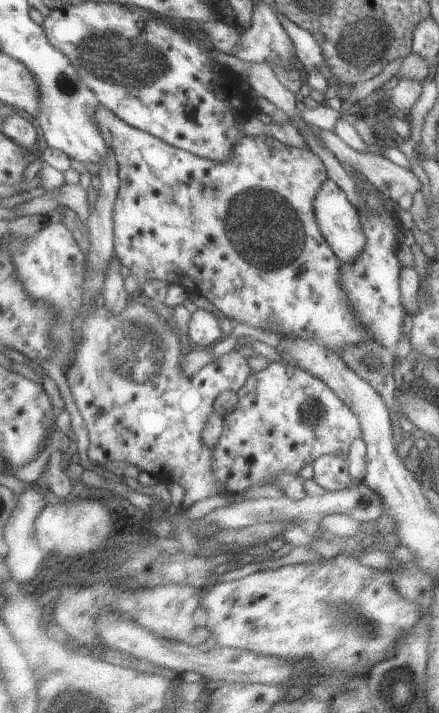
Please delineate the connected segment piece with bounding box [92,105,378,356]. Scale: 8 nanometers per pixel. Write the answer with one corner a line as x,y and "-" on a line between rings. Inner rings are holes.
103,105
96,106
92,118
96,120
105,144
112,146
118,164
120,182
118,182
118,192
116,192
116,199
112,206
114,250
123,270
137,276
140,286
148,280
160,280
180,285
186,288
189,294
196,293
219,309
226,316
228,328
239,323
247,323
252,328
261,328
280,336
282,334
294,336
294,338
298,336
302,340
308,338
308,340
322,344
328,352
334,352
338,356
342,356
342,350
346,346
360,346
364,342
378,343
378,340
374,340
362,328
360,322
356,322
352,306
350,306
350,298
346,296
344,288
340,288
340,259
336,258
336,254
332,252
332,248
324,239
316,221
314,198
316,198
318,188
322,186
322,182
327,180
328,176
322,160
315,153
306,150
306,148
286,146
286,144
282,144
272,137
268,138
268,136
260,134
260,136
242,138
240,144
236,144
236,156
232,160
212,162
212,160
206,160
206,158
200,158
200,156
194,156
190,152
174,148
174,146
162,142
160,138
148,134
148,132
142,132
134,126
124,124
124,120
120,120
114,112
110,112

